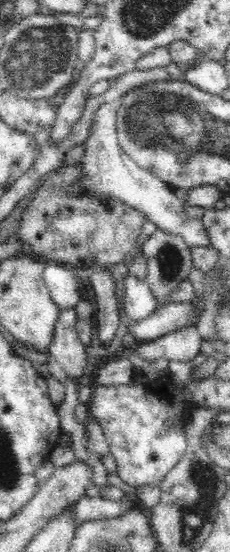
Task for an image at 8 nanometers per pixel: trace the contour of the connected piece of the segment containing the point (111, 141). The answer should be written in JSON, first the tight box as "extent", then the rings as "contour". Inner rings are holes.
{"extent":[67,102,209,247],"contour":[[[110,102],[103,103],[94,117],[94,125],[87,140],[81,144],[84,156],[79,162],[81,176],[79,182],[71,184],[67,195],[87,195],[101,199],[117,199],[127,206],[137,209],[157,229],[181,237],[189,247],[208,247],[209,235],[203,225],[203,218],[193,219],[187,215],[185,204],[175,195],[174,188],[162,181],[151,171],[142,169],[135,161],[121,151],[115,130],[115,106]]]}

